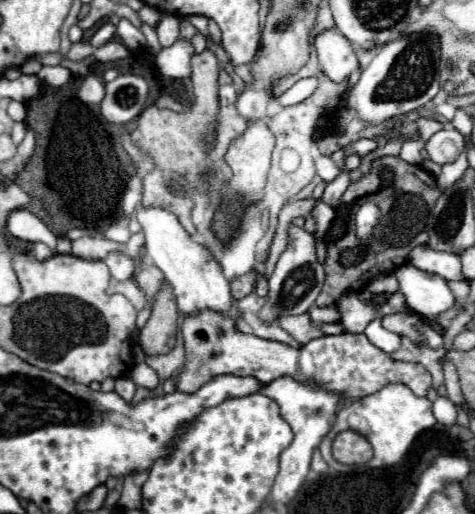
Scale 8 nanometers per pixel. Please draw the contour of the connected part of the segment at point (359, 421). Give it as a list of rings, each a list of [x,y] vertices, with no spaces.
[[[393,383],[393,385],[385,385],[381,391],[369,395],[369,397],[355,399],[355,401],[343,405],[337,411],[337,419],[331,425],[329,433],[323,437],[319,451],[321,451],[323,459],[327,461],[327,465],[331,469],[339,471],[339,463],[331,455],[331,441],[335,439],[337,433],[353,429],[353,431],[361,433],[363,437],[367,437],[367,441],[373,447],[373,459],[369,461],[371,469],[395,467],[407,457],[417,435],[431,429],[433,425],[435,425],[435,417],[431,413],[431,401],[427,397],[417,397],[409,387],[405,387],[401,383]]]

